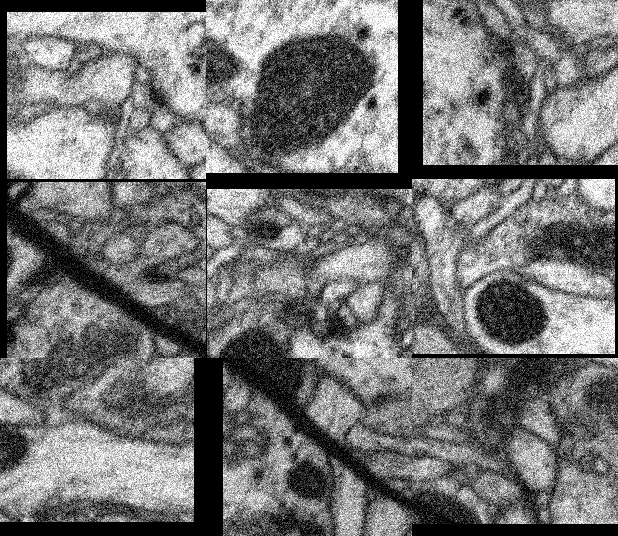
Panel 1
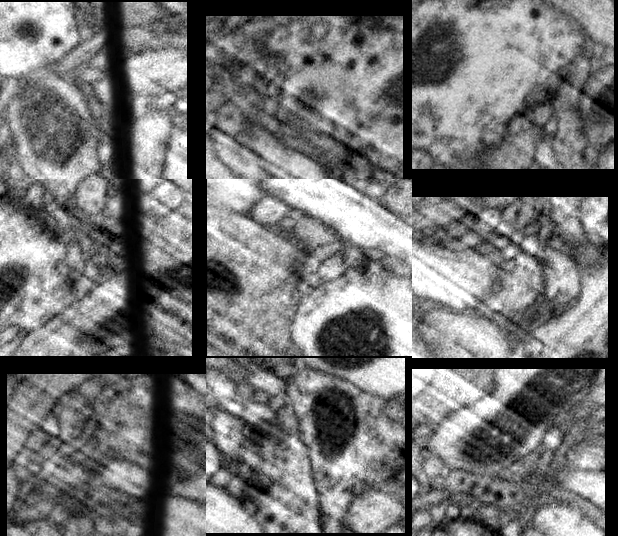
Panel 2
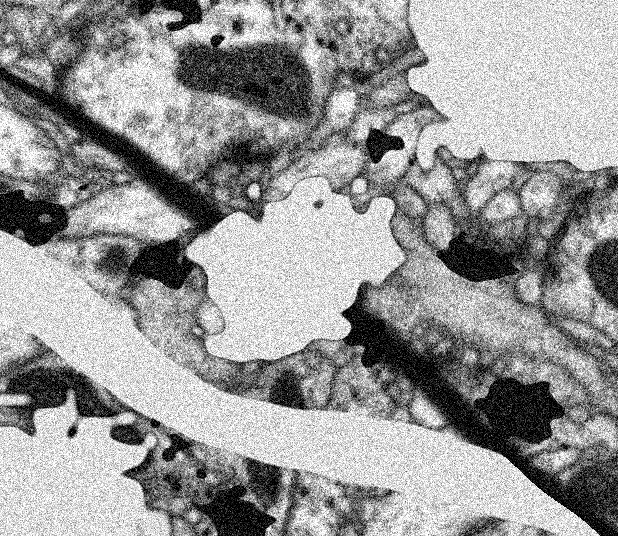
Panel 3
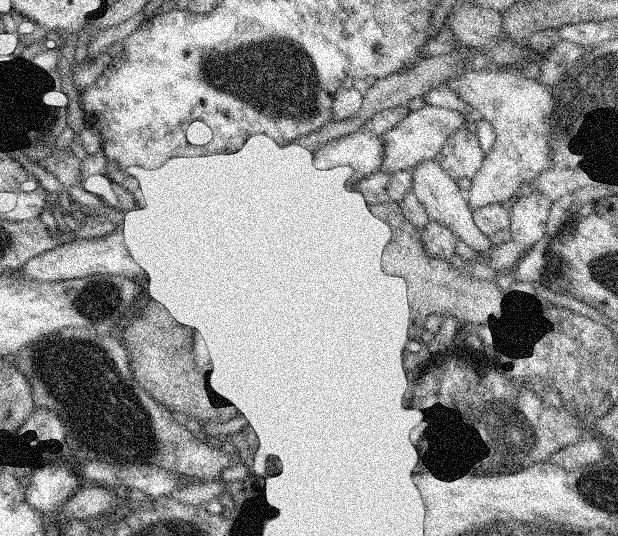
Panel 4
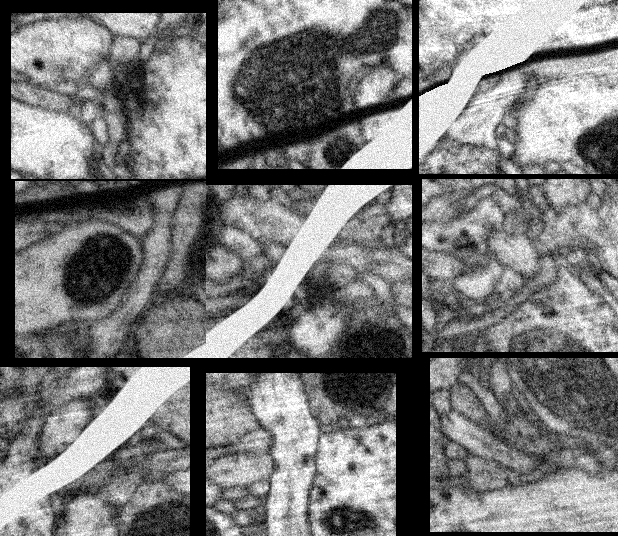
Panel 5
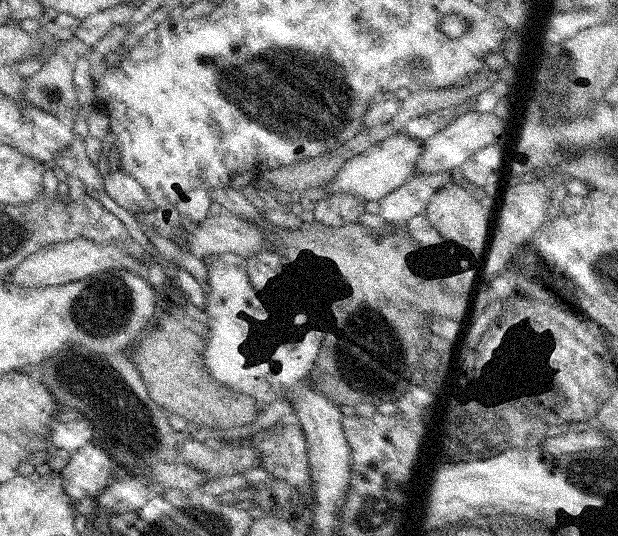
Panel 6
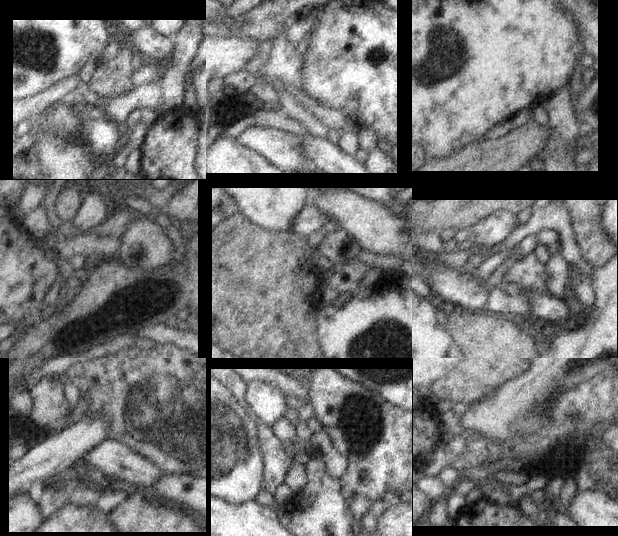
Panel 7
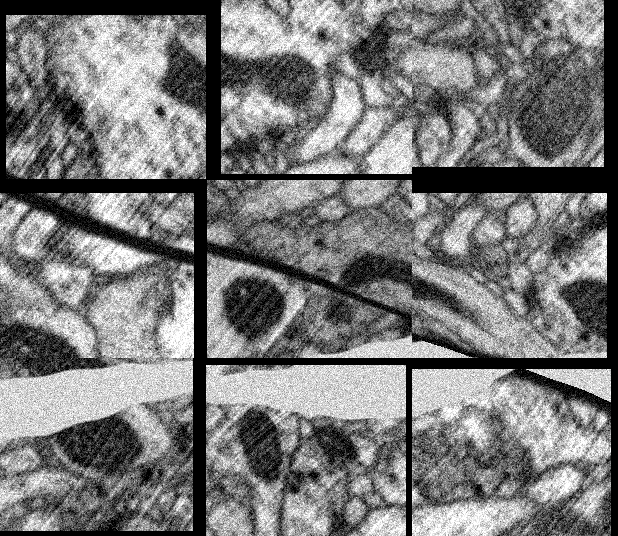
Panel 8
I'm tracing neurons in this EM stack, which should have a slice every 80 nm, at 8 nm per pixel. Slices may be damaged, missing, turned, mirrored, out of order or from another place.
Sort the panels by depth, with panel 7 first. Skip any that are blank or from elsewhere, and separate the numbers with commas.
7, 2, 8, 3, 4, 6, 1, 5

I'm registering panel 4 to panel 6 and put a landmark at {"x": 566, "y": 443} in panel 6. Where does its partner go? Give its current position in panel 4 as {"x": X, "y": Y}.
{"x": 583, "y": 455}

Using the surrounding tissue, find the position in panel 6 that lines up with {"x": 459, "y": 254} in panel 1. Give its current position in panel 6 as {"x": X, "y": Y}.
{"x": 160, "y": 243}

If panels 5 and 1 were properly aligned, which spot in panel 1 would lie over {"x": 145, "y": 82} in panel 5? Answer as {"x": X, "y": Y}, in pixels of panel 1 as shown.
{"x": 476, "y": 37}

